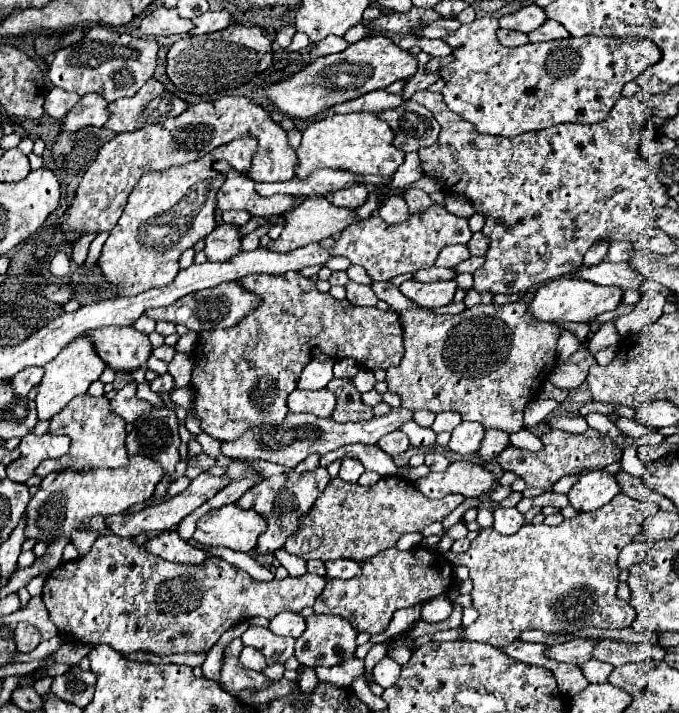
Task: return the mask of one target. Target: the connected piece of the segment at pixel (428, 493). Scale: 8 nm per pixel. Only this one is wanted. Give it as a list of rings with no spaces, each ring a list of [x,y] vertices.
[[[452,462],[444,472],[430,472],[428,476],[418,478],[414,484],[430,500],[444,498],[448,494],[462,494],[464,498],[470,498],[490,492],[496,478],[478,464]]]

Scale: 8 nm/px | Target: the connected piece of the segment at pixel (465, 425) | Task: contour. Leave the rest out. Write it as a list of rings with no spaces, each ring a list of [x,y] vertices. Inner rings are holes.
[[[462,422],[452,430],[448,448],[458,454],[474,454],[482,442],[484,426],[478,422]]]

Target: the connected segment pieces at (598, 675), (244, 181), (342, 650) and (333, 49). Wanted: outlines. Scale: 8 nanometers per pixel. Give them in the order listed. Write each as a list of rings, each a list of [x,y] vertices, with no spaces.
[[[590,660],[590,662],[580,664],[580,670],[588,682],[600,684],[600,682],[608,680],[608,674],[614,670],[614,666],[608,666],[606,662],[600,662],[600,660]]]
[[[224,168],[224,184],[216,192],[216,208],[218,210],[246,210],[252,216],[274,216],[286,214],[294,206],[294,196],[258,196],[254,192],[254,180],[246,178],[242,172],[234,168]]]
[[[312,614],[306,618],[306,630],[296,640],[294,656],[304,666],[334,666],[354,658],[356,630],[340,616]]]
[[[328,36],[324,38],[320,44],[314,44],[312,52],[310,52],[310,60],[316,60],[320,56],[328,56],[328,54],[336,54],[342,52],[348,46],[348,42],[344,42],[342,36]]]

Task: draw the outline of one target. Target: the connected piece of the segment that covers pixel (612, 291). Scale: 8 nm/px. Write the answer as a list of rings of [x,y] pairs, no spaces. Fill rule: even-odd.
[[[574,276],[556,278],[544,286],[540,286],[530,302],[530,314],[538,322],[590,322],[598,314],[606,310],[614,310],[622,302],[622,290],[618,286],[596,286],[594,282],[586,282]]]

